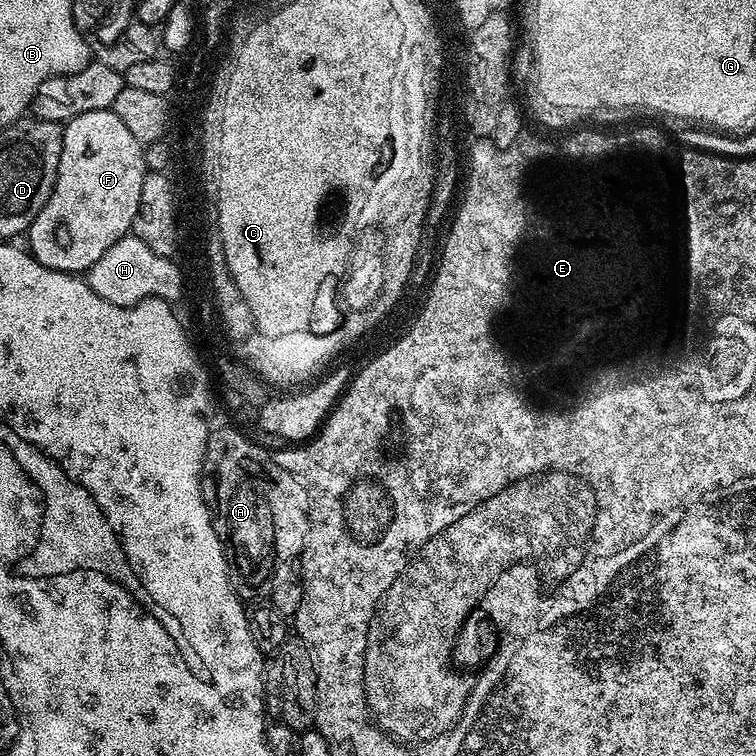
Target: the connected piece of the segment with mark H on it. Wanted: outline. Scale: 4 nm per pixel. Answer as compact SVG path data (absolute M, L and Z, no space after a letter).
M135 234L123 236L114 242L114 246L110 246L110 250L106 250L106 254L102 254L102 258L98 258L98 262L88 269L86 279L94 294L123 308L133 308L135 304L152 297L178 298L183 290L182 278L174 260L154 254L154 250L150 250L150 246L146 246L146 242Z

